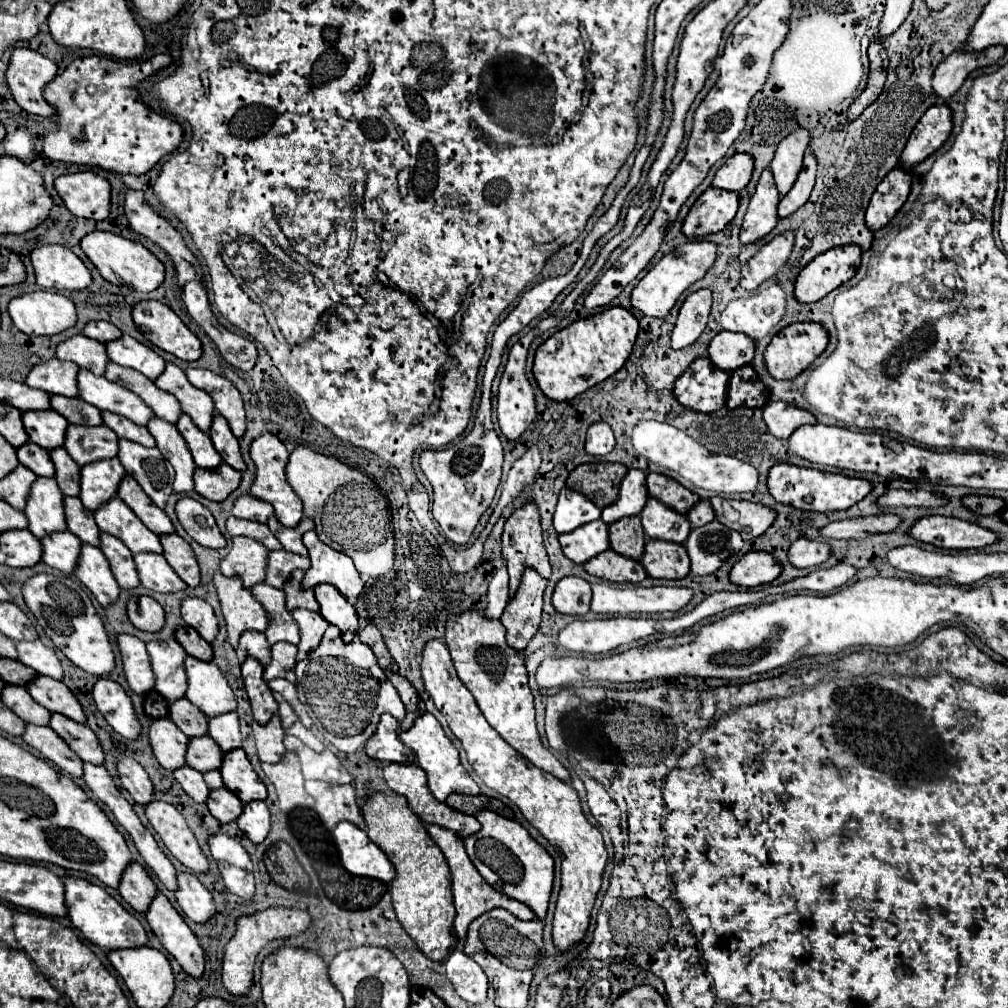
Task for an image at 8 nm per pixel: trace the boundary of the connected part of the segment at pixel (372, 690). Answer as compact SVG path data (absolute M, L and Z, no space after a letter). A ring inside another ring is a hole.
M330 625L320 641L320 645L304 659L296 663L298 677L298 697L306 705L308 715L322 733L322 737L332 743L342 753L358 751L376 731L380 717L390 713L398 721L404 719L406 709L396 693L394 685L388 681L372 649L358 637L352 643L344 643L340 629ZM352 691L352 699L350 693ZM352 701L352 707L348 705Z

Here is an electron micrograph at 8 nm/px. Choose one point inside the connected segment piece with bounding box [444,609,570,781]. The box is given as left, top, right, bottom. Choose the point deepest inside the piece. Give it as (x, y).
(495, 674)

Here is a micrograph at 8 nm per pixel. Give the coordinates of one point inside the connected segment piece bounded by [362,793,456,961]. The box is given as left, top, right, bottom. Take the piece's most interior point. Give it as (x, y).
(422, 890)

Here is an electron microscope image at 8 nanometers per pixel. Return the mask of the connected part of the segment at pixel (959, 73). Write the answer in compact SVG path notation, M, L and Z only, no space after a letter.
M992 47L986 49L984 53L952 53L948 55L934 71L932 77L932 89L936 97L942 101L948 101L964 83L964 79L980 67L996 63L1004 55L1006 47Z

